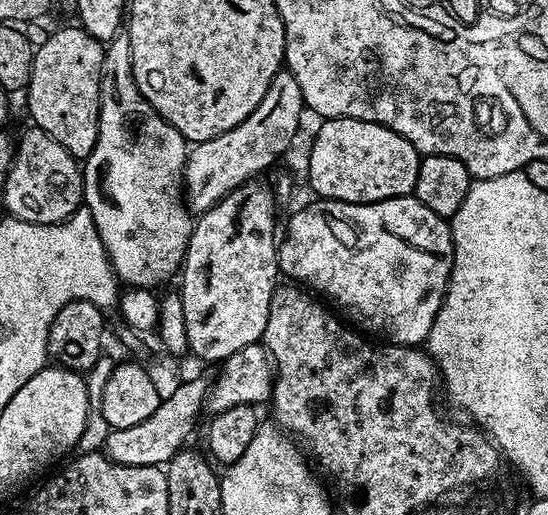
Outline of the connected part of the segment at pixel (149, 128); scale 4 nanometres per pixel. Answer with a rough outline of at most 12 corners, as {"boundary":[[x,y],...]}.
{"boundary":[[104,50],[84,199],[121,285],[181,271],[189,141]]}

